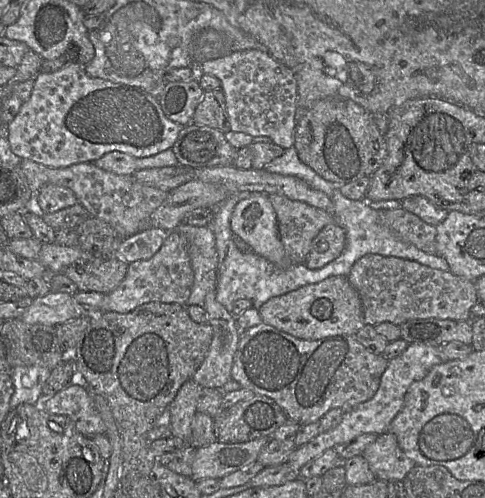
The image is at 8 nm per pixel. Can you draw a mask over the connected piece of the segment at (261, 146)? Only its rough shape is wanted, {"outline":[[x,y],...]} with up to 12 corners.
{"outline":[[273,142],[237,151],[233,166],[263,170],[285,149]]}

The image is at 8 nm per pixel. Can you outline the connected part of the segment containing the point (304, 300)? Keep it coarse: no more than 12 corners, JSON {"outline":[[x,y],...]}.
{"outline":[[331,276],[259,309],[263,323],[298,339],[353,335],[362,302]]}

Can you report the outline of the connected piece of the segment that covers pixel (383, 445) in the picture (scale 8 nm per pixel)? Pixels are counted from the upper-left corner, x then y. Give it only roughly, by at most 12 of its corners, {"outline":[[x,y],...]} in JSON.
{"outline":[[393,433],[361,455],[376,479],[402,481],[415,466]]}

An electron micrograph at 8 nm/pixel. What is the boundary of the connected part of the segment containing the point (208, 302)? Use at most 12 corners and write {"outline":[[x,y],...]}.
{"outline":[[204,300],[213,331],[209,351],[192,379],[219,388],[232,379],[241,331],[216,300]]}

